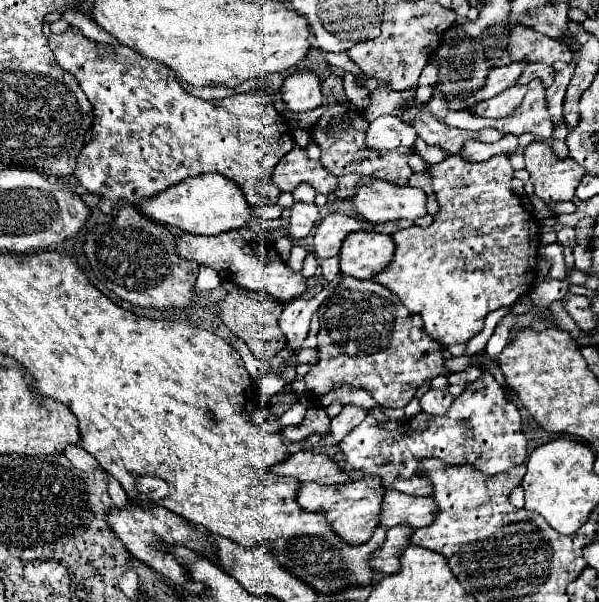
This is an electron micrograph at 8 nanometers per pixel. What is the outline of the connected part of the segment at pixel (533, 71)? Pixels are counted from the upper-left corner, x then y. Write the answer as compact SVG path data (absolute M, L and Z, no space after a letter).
M528 62L528 66L522 72L522 78L518 80L518 84L528 84L534 78L540 78L544 82L544 86L548 88L554 80L554 68L544 64L544 62Z

